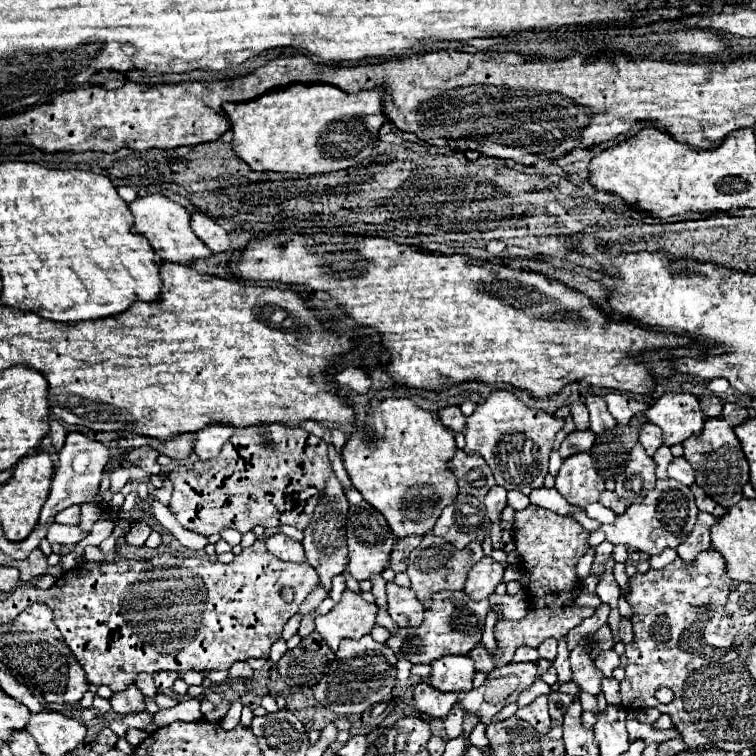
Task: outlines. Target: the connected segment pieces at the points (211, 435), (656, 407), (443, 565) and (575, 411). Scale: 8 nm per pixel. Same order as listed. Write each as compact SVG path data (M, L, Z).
M211 424L209 428L203 428L197 432L195 442L195 454L201 460L209 460L219 456L223 444L233 436L235 428L227 428L227 424Z
M667 392L655 400L645 412L647 420L663 430L663 442L667 446L681 444L691 434L699 434L703 428L703 412L693 394Z
M431 534L423 536L419 548L415 548L409 556L409 564L407 564L407 574L411 580L411 590L415 592L415 596L423 602L423 608L431 606L429 596L433 592L439 590L463 590L465 578L469 568L479 562L483 558L483 548L479 542L471 542L467 548L459 550L453 544L443 544L443 540L439 538L431 538Z
M583 402L571 404L569 410L571 410L571 418L573 418L577 428L589 428L589 412L587 412L587 406Z

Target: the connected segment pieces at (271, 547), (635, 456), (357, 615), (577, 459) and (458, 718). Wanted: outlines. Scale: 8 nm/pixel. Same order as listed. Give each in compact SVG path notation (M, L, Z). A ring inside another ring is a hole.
M281 532L269 536L265 544L267 544L267 550L281 560L289 560L289 562L303 562L305 560L305 552L303 552L301 542L289 538Z
M637 442L631 448L631 458L625 470L615 480L615 492L619 498L629 502L643 500L645 492L655 488L655 462L647 456L645 448Z
M345 590L341 600L325 616L315 618L315 630L331 650L337 652L341 638L361 638L375 626L377 606L367 604L359 594Z
M579 452L563 460L555 476L555 488L569 504L587 508L599 500L599 494L605 490L605 480L593 470L589 452Z
M455 704L455 708L445 716L445 732L449 738L457 738L463 732L463 712L461 706Z

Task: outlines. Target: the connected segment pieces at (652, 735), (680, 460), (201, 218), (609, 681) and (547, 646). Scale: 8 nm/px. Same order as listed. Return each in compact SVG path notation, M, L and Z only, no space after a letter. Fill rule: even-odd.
M627 714L627 732L630 742L633 742L635 738L643 738L647 745L650 743L659 744L673 738L679 738L679 732L675 728L664 731L655 730L652 724L641 723L639 720L635 720L633 716L629 716L629 714ZM665 736L669 736L669 738L665 738Z
M675 456L667 468L669 472L669 478L675 478L677 482L685 484L685 486L691 486L695 482L695 476L693 476L693 468L691 464L683 458L683 456Z
M195 210L191 214L191 228L193 232L213 250L213 252L223 252L229 250L229 236L227 232L205 212Z
M603 678L601 690L607 698L607 704L619 704L619 682L615 678Z
M545 640L537 650L539 650L539 656L541 656L541 658L555 660L555 654L557 654L557 640Z

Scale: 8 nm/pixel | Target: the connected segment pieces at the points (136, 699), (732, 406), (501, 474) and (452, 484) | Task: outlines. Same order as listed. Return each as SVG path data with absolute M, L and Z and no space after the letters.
M135 684L127 686L123 692L115 692L109 702L111 702L111 708L117 714L131 714L131 712L145 710L143 694L141 694L141 690Z
M725 402L721 416L723 416L731 426L735 426L735 424L741 424L749 414L747 414L747 410L745 410L743 406L739 406L739 404L735 404L735 402Z
M493 390L485 402L477 404L475 412L467 416L465 438L467 454L477 452L489 464L495 482L505 490L521 490L529 494L533 488L543 486L549 466L549 452L555 434L563 428L563 420L543 410L529 408L511 390Z
M383 398L379 404L367 408L367 416L359 422L359 430L353 432L341 448L341 460L353 486L387 518L395 538L403 538L409 534L427 534L441 510L455 500L457 480L447 470L447 460L453 458L455 448L453 432L447 432L431 412L415 406L409 398Z

